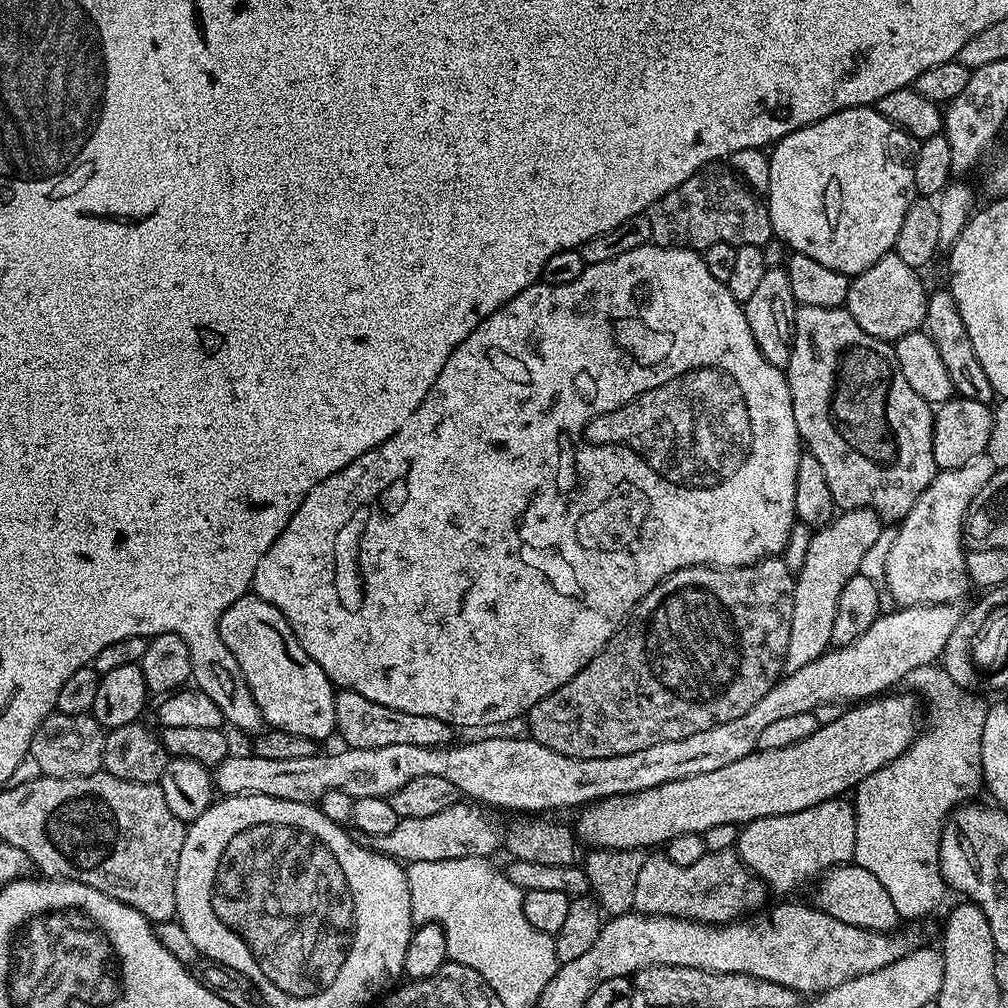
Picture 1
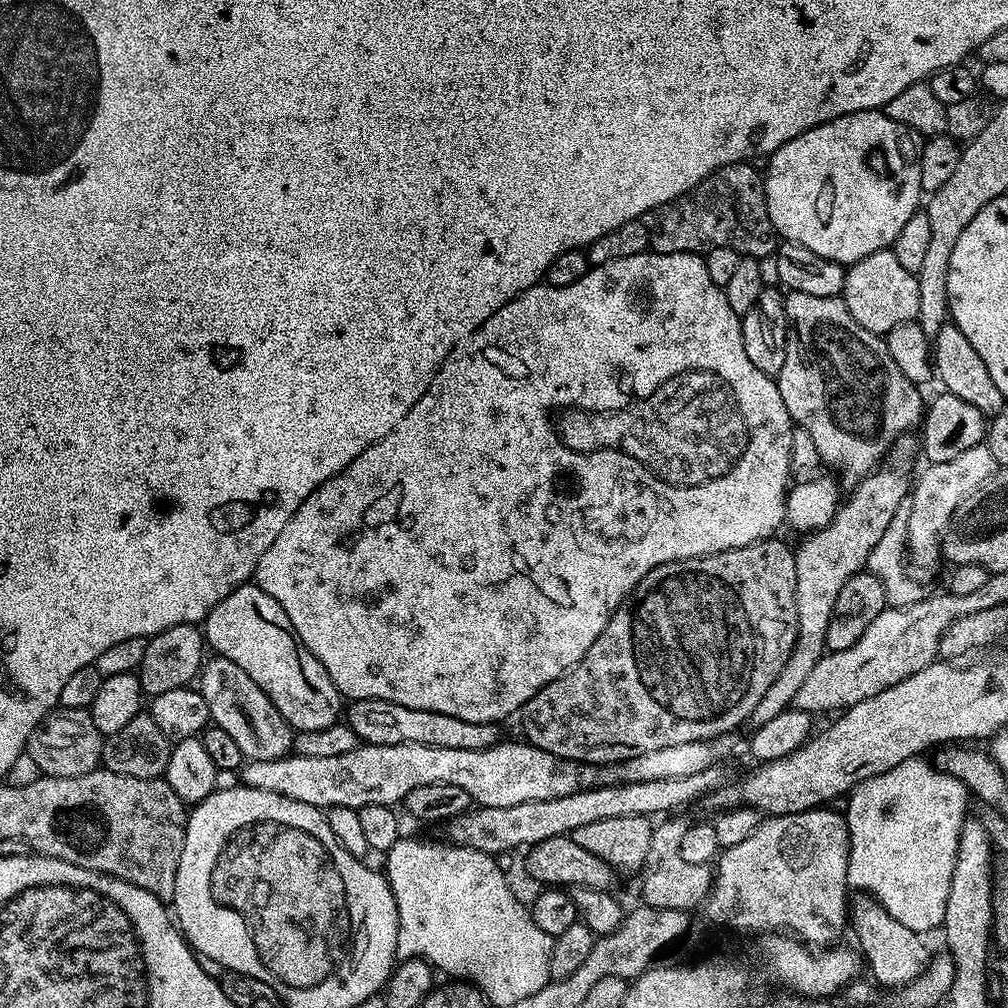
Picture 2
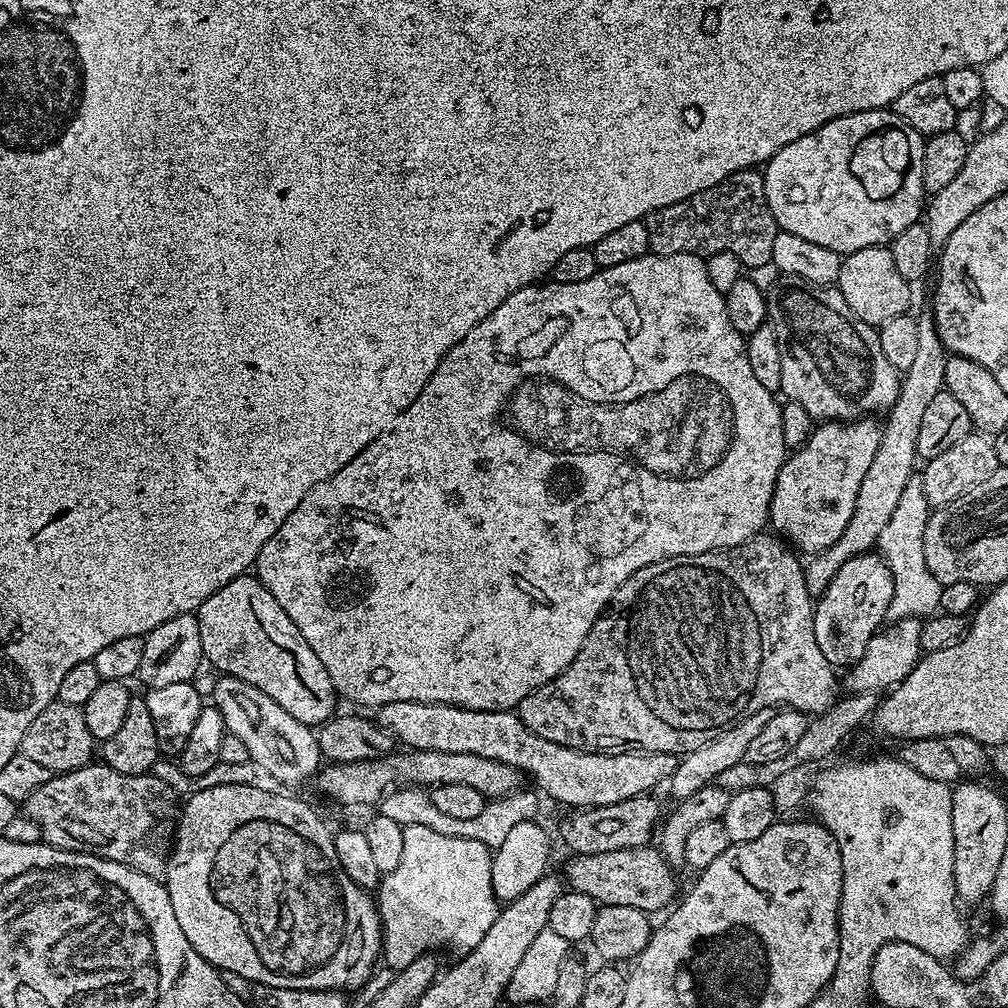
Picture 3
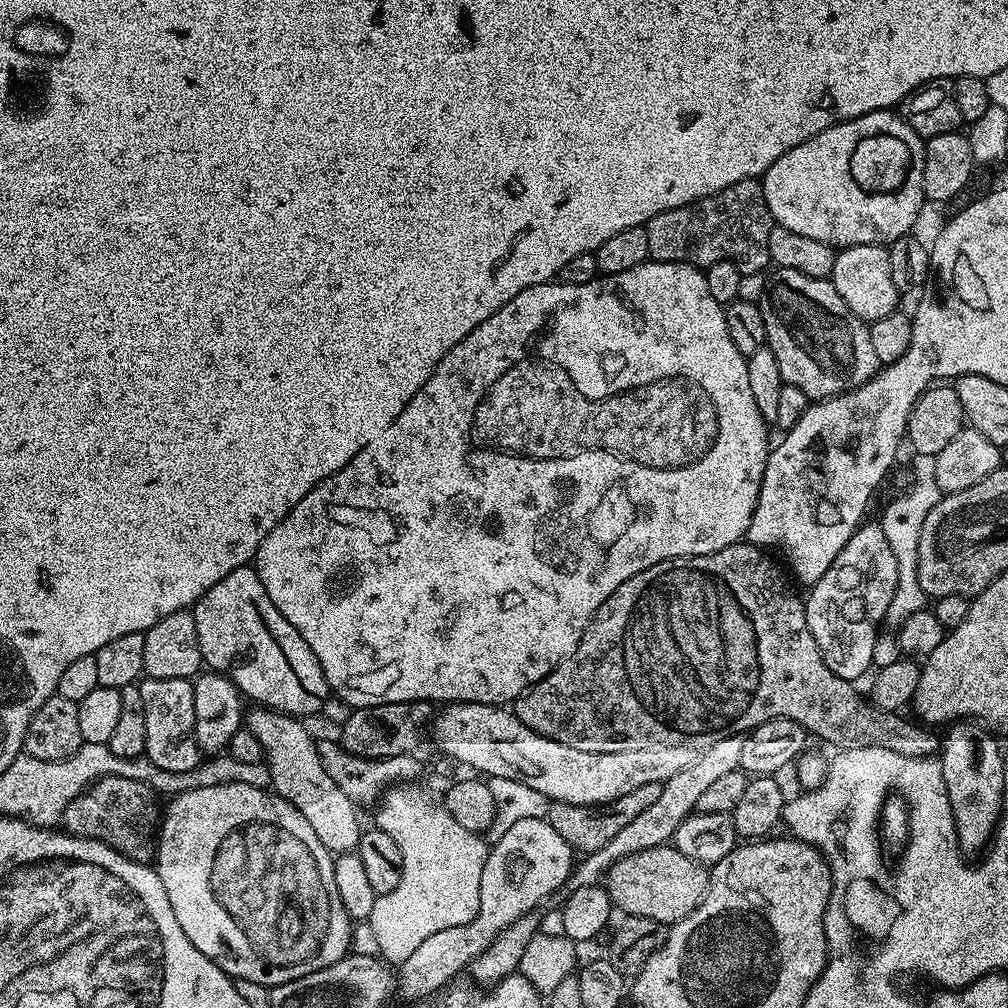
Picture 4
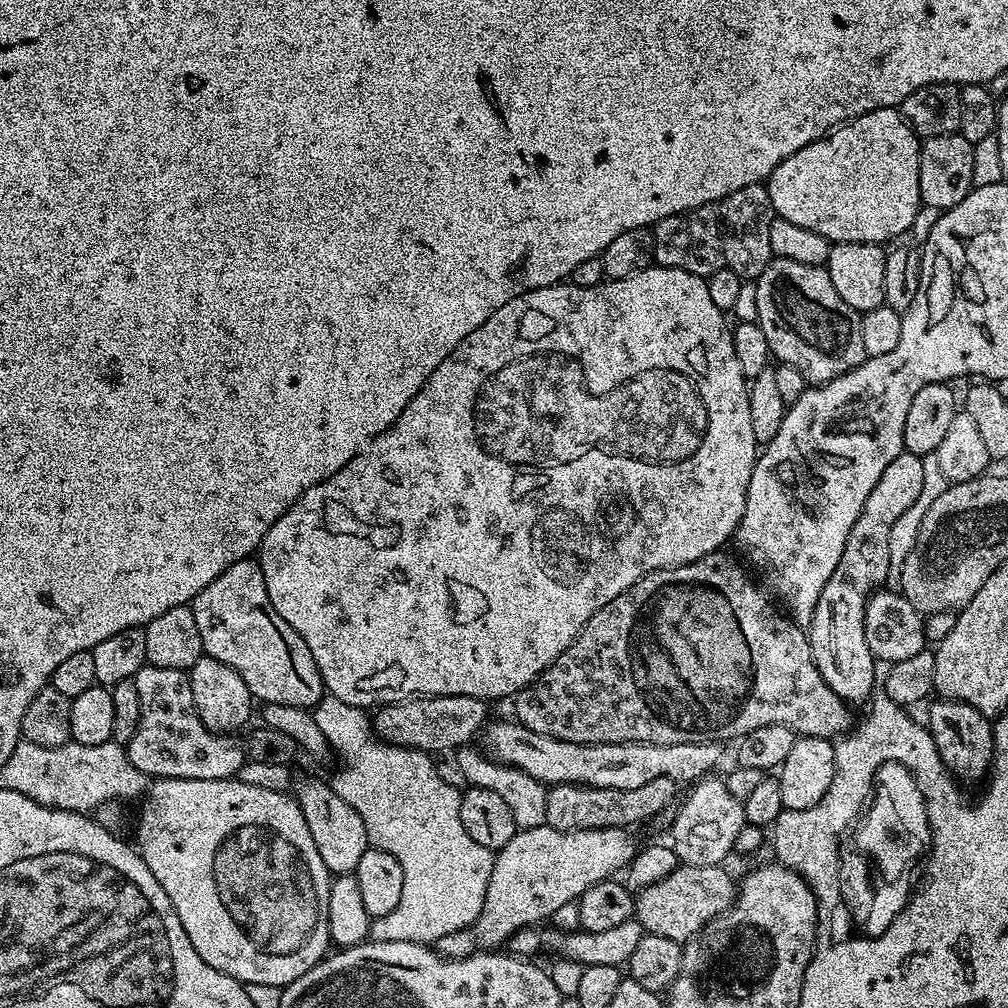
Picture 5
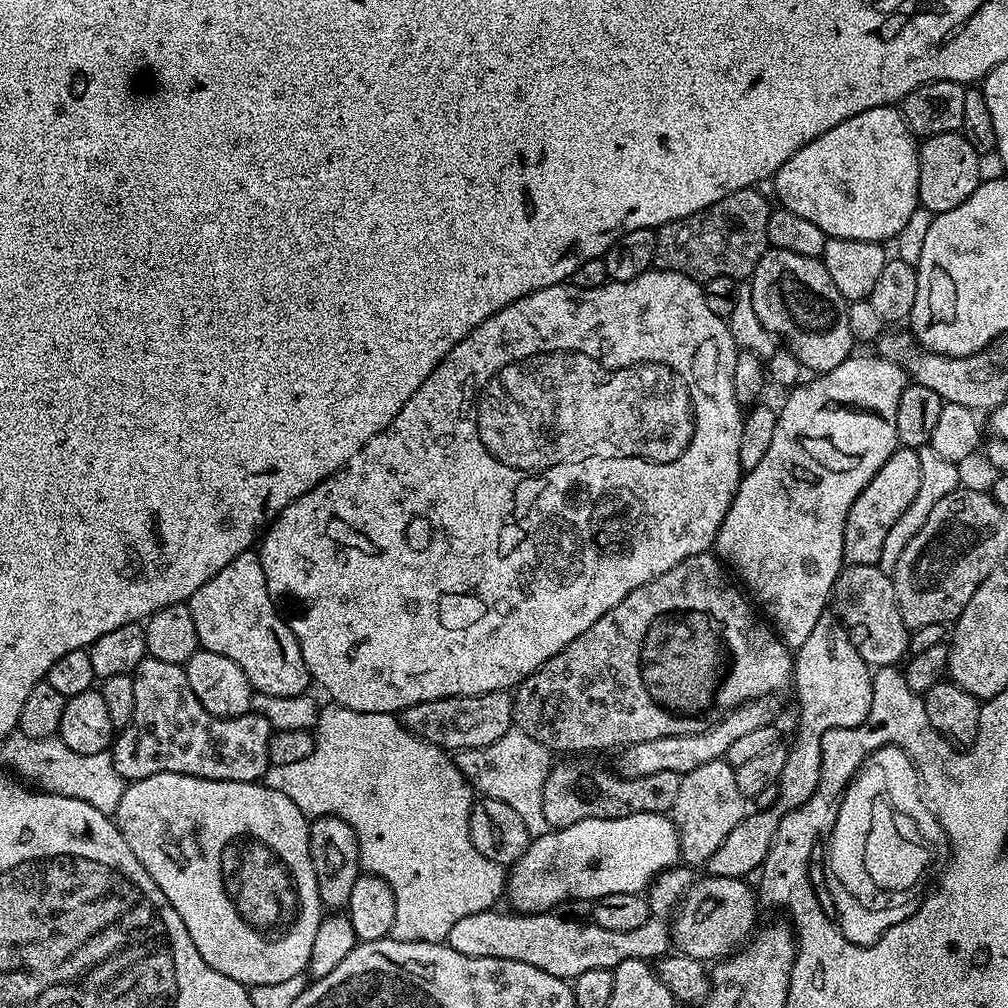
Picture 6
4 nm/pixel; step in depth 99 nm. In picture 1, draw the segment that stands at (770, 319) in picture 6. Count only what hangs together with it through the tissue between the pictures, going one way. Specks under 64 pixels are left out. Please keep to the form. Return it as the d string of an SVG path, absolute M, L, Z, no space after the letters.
M801 304L796 309L796 321L794 322L794 331L792 331L792 349L790 350L790 362L786 369L786 375L790 386L790 398L794 406L794 422L798 426L798 434L803 447L812 452L814 458L818 458L818 463L822 465L822 470L826 474L826 482L830 486L830 494L834 498L837 509L871 508L872 511L879 514L881 521L899 522L903 520L906 514L910 514L914 502L918 502L918 498L924 493L926 486L930 486L938 469L934 462L934 450L932 449L933 405L918 398L918 394L914 394L914 389L906 383L902 370L898 370L895 347L889 341L879 340L866 334L866 330L862 330L862 326L858 326L858 322L854 322L847 307L827 308L826 306Z

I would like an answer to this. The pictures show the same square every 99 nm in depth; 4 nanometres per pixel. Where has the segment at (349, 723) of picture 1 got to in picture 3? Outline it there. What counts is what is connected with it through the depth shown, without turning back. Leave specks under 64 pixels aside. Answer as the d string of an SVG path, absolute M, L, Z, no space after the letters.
M390 702L375 709L374 719L408 750L434 750L442 754L476 754L516 768L537 784L545 797L569 804L572 810L601 808L651 793L675 774L677 757L668 752L579 752L538 738L512 710L483 712L461 708L459 704Z

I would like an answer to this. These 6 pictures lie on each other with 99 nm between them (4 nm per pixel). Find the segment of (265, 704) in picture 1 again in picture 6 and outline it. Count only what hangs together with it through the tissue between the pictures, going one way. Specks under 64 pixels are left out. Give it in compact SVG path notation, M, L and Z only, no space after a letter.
M255 551L238 554L234 562L222 566L222 570L218 570L218 574L214 574L214 578L210 578L210 582L199 588L186 603L194 618L194 630L198 630L200 648L222 654L230 658L230 662L238 662L253 693L290 698L309 691L312 675L287 619L278 611L276 601L268 592L266 574Z

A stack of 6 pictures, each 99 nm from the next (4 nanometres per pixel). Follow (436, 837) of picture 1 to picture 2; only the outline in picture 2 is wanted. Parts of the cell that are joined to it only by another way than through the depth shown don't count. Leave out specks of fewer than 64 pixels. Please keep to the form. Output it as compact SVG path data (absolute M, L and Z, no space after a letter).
M729 765L707 767L701 773L686 778L655 779L649 782L597 785L594 788L563 795L558 799L531 800L512 807L474 808L447 821L447 839L460 847L478 849L488 855L500 856L512 848L531 846L546 838L567 836L587 823L600 822L605 818L655 816L674 810L701 797L707 797L722 786L731 783Z

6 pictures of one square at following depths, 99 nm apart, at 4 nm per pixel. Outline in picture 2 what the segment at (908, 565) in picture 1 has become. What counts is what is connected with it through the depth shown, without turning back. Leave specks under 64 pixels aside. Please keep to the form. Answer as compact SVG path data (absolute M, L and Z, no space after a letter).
M983 443L970 446L970 450L950 458L950 462L928 464L925 469L920 481L917 484L915 481L910 492L912 505L908 531L908 558L917 569L932 568L936 563L941 563L940 541L954 510L958 510L958 506L966 497L974 494L974 490L981 488L998 471L998 465L994 454L990 454L987 443Z

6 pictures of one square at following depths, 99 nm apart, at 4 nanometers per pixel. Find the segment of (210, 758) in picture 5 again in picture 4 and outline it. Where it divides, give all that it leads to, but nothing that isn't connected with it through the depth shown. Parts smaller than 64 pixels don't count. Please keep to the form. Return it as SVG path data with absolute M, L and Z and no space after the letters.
M154 678L139 681L142 706L146 706L146 744L144 756L162 770L185 772L202 763L202 753L194 734L194 690L192 680Z

